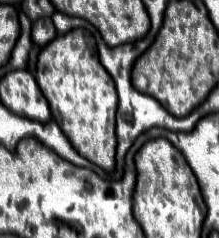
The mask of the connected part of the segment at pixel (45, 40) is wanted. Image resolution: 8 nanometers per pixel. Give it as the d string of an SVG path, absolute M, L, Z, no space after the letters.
M43 18L43 20L33 22L31 36L33 36L33 42L35 42L37 46L45 46L45 44L49 44L49 42L57 36L57 30L55 30L51 18Z

